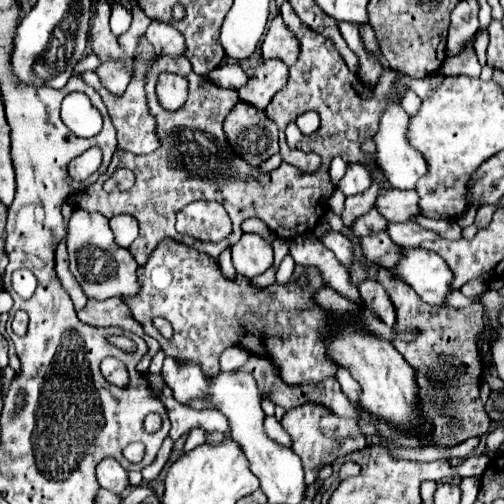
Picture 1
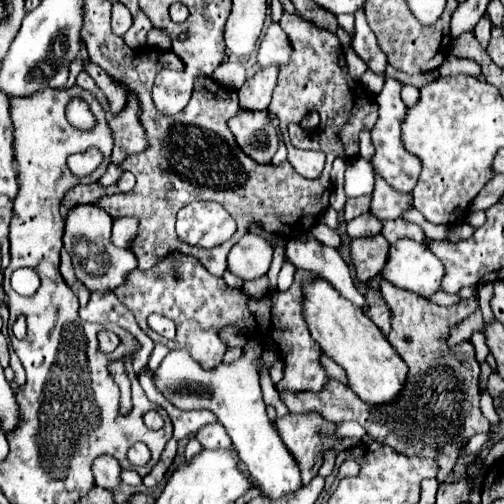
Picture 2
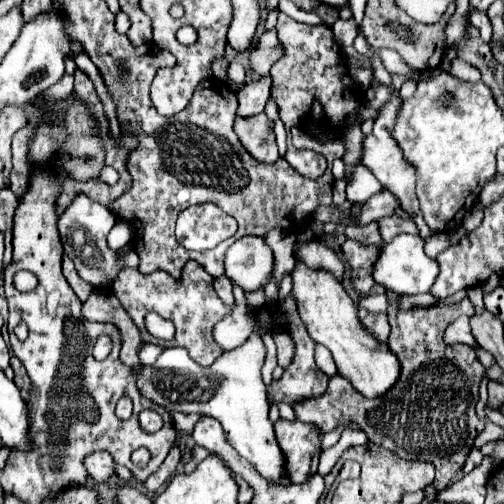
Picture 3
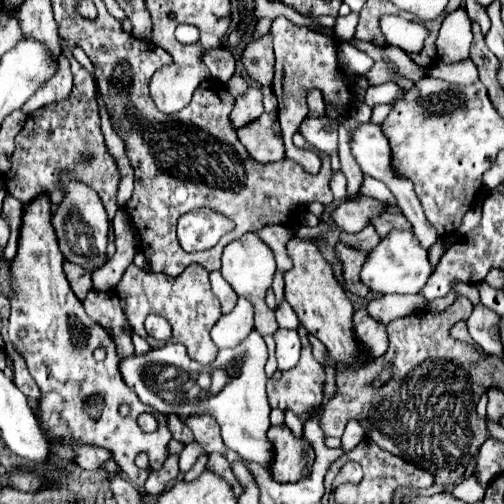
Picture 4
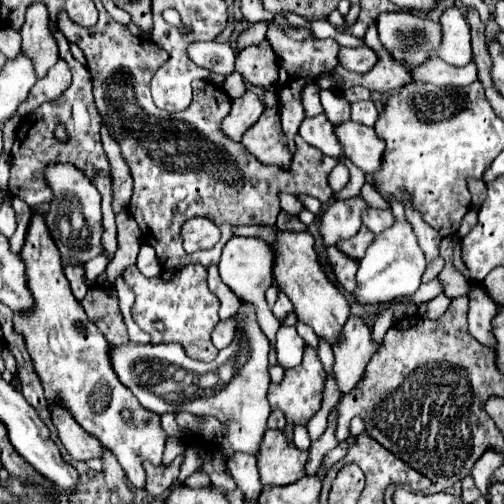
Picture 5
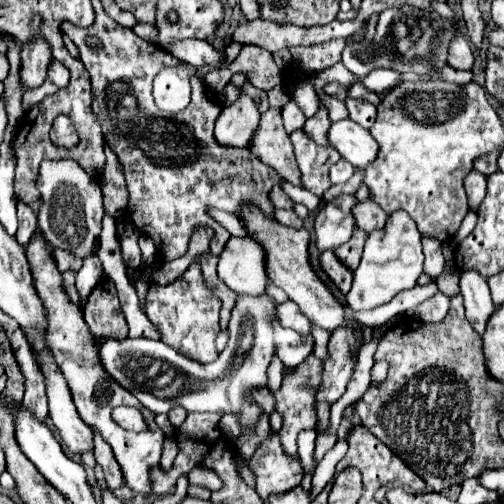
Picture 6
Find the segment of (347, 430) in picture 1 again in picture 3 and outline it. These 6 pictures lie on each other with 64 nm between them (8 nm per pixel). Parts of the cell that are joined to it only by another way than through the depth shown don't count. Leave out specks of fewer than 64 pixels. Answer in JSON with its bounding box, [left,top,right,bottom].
[274,420,322,480]

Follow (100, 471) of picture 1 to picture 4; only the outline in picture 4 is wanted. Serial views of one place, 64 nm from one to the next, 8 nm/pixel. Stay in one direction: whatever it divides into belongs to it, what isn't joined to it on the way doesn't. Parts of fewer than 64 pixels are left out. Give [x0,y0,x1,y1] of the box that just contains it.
[72,444,110,470]

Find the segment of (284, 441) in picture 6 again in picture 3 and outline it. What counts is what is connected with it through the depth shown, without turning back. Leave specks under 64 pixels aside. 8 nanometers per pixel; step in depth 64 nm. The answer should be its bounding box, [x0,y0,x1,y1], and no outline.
[268,296,328,406]

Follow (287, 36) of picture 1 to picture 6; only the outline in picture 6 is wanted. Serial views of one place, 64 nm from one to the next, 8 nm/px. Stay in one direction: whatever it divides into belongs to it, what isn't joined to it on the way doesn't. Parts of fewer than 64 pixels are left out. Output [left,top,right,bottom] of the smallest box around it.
[230,44,282,90]

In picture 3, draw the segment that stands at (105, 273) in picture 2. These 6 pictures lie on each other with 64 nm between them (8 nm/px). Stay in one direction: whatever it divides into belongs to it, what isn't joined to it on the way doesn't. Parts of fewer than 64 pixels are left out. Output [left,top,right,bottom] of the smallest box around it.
[58,194,140,288]

